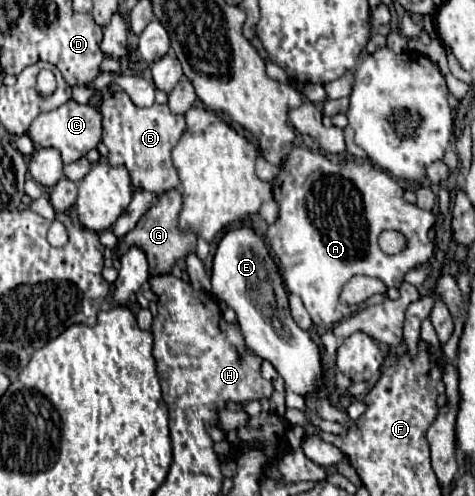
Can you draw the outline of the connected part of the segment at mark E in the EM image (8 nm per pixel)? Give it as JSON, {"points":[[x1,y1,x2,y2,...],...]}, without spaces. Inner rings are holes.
{"points":[[248,225,228,229,218,241,212,259,212,293,236,311,246,345,262,359,270,361,286,387,300,397,316,395,318,381,324,375,322,355,310,333,300,329,288,309,288,293,284,289,278,267,264,243,264,237]]}

